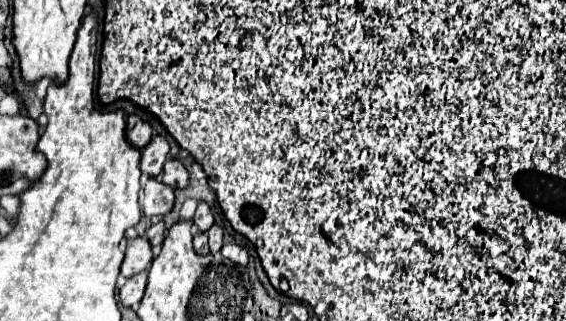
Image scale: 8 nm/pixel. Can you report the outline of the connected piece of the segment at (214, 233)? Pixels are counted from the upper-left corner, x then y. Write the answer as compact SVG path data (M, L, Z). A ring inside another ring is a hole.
M212 225L208 229L208 237L210 237L210 253L218 253L222 249L222 229L218 225Z

